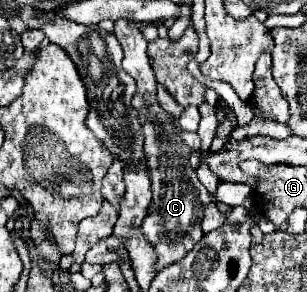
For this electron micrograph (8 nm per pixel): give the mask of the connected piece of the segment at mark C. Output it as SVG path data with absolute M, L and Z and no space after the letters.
M127 19L117 20L114 22L114 34L120 40L124 50L122 66L138 84L138 90L132 98L132 106L142 116L142 130L146 136L144 152L148 158L150 180L152 180L152 204L150 204L146 222L142 224L142 232L150 236L150 244L154 244L154 252L158 252L158 270L162 270L182 260L194 248L194 244L202 240L204 234L200 228L200 220L202 220L200 216L202 216L202 208L206 208L212 196L208 194L208 190L202 186L196 172L192 170L188 162L190 152L186 152L186 146L182 144L182 140L174 136L174 128L166 124L166 112L162 112L162 108L158 108L158 102L154 100L154 90L158 82L154 80L150 58L146 54L148 42L138 30L138 24Z

